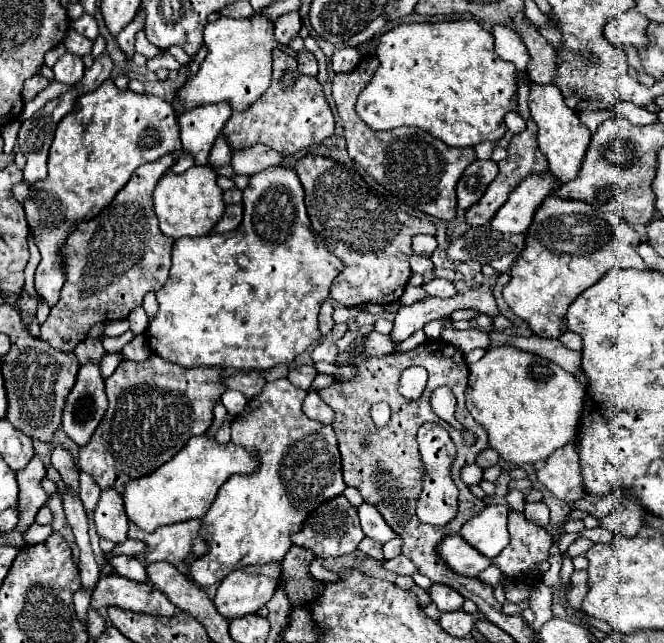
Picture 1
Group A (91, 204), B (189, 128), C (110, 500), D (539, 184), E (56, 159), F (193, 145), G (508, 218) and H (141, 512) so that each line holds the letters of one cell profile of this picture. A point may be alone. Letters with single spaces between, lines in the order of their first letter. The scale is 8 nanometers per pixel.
A E
B F
C
D G
H

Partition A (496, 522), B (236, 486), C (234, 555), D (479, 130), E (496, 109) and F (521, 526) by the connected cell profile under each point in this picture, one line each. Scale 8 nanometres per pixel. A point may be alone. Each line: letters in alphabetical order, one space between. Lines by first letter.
A
B C
D E
F

